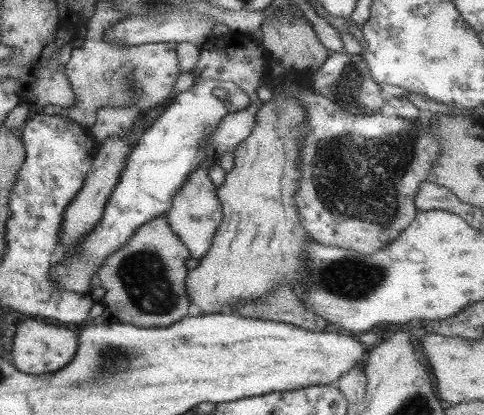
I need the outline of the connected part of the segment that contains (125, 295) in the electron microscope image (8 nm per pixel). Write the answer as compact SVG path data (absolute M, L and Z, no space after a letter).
M163 214L155 218L152 218L151 221L143 223L139 226L134 234L123 244L123 247L117 249L117 251L112 251L104 260L103 263L97 269L94 280L97 284L105 290L103 297L100 299L99 303L102 305L102 317L105 319L105 322L115 322L115 323L124 323L131 324L135 327L142 328L155 328L158 326L168 326L176 321L179 321L183 316L187 315L187 307L190 303L188 302L188 297L186 296L185 286L184 286L184 277L187 275L187 270L185 268L185 261L190 259L189 252L187 248L177 239L177 236L173 231L170 230L170 227L166 223L166 219Z

